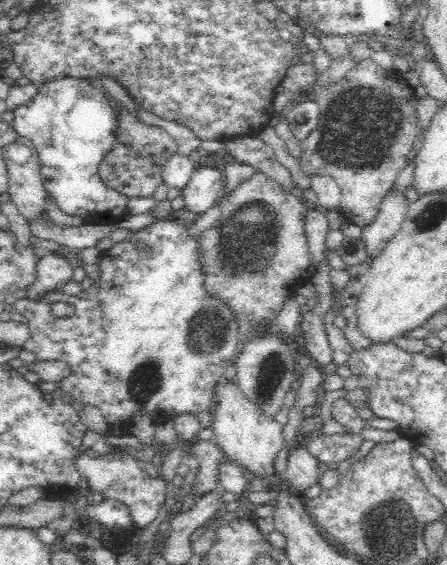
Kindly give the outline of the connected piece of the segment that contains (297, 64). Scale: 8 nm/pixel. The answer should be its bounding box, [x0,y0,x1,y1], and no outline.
[272,57,420,226]

